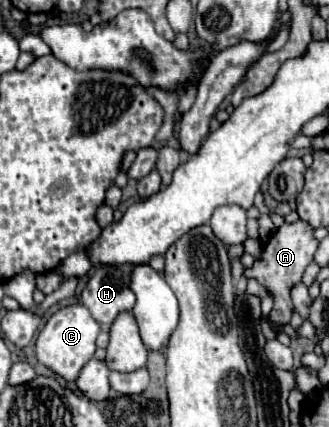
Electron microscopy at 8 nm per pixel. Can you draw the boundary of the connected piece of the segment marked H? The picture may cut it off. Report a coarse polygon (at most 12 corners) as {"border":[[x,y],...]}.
{"border":[[98,265],[80,293],[104,325],[132,311],[130,273]]}

